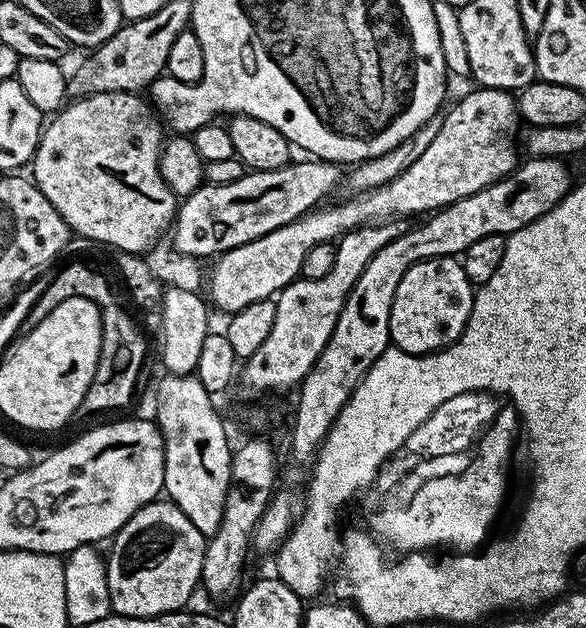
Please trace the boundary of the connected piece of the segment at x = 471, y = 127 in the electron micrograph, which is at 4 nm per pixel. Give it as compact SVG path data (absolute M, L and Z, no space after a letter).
M490 87L472 90L449 112L444 112L445 120L443 115L435 141L431 141L427 150L415 157L415 162L407 165L395 181L385 187L354 194L349 197L353 199L345 199L334 207L314 209L291 225L283 225L247 245L239 245L216 256L214 263L217 264L209 275L208 302L216 310L218 307L224 313L232 313L255 301L272 299L300 276L303 257L307 257L315 245L333 243L357 227L380 225L394 217L405 217L401 215L421 217L439 211L463 197L471 197L471 193L479 193L479 189L487 189L487 185L495 181L506 179L519 166L517 151L513 148L517 115L519 119L518 100L510 92Z

